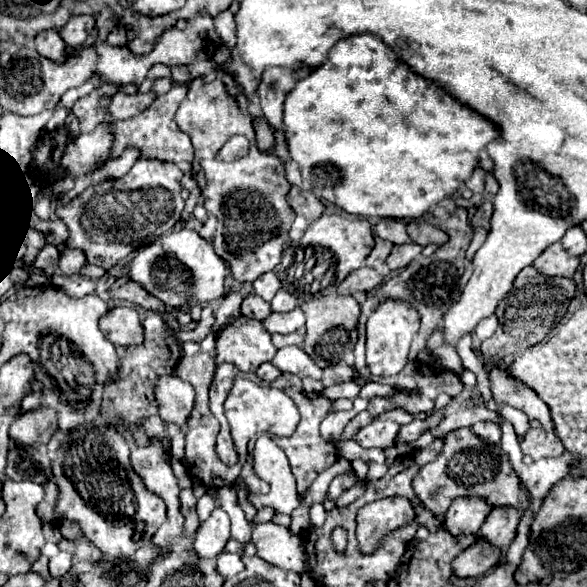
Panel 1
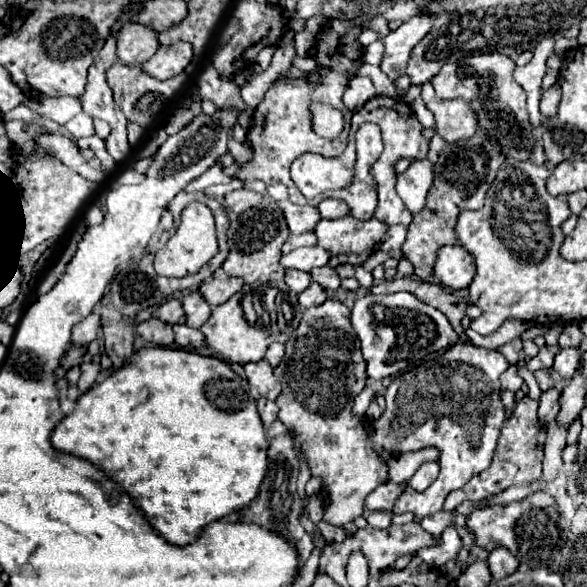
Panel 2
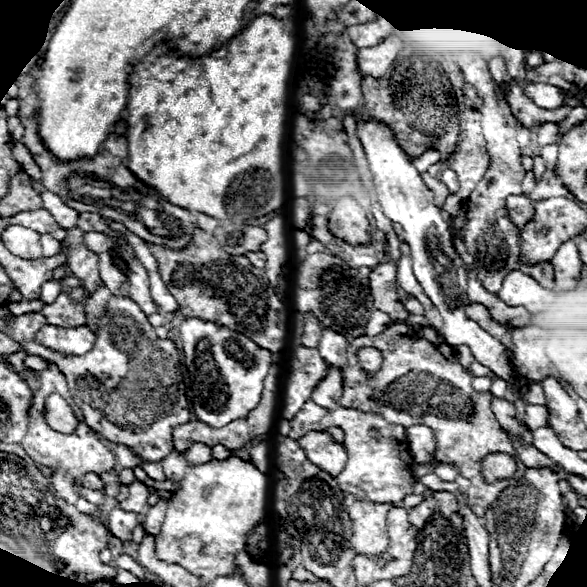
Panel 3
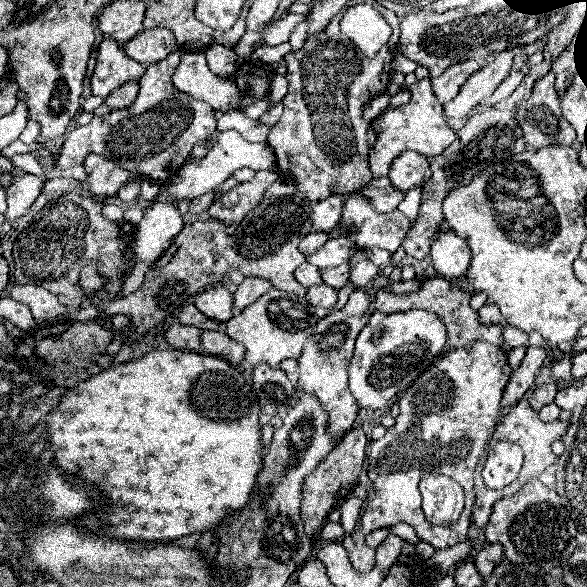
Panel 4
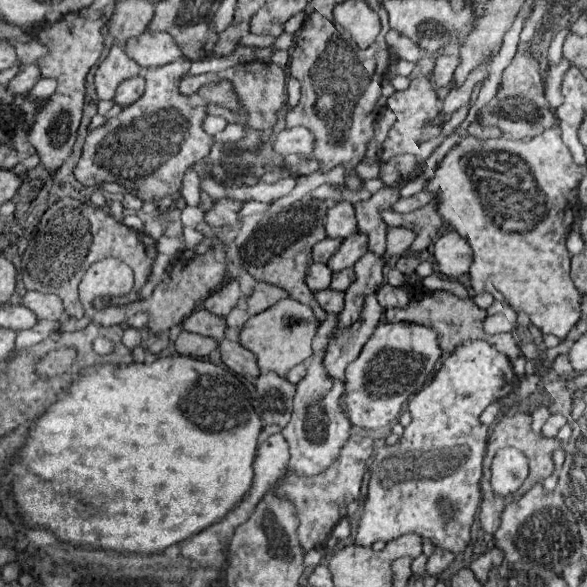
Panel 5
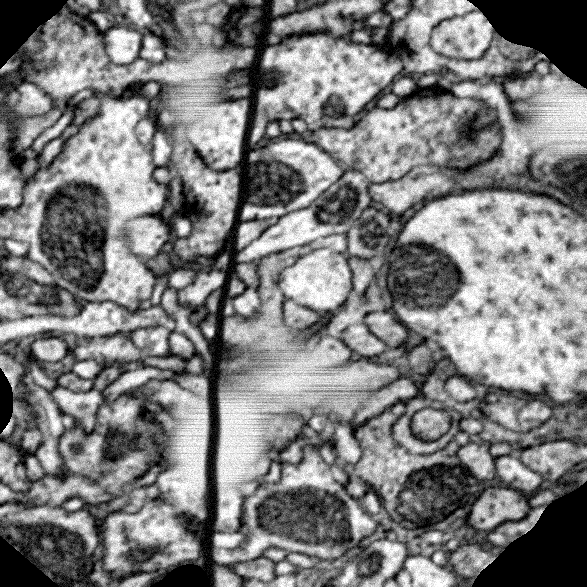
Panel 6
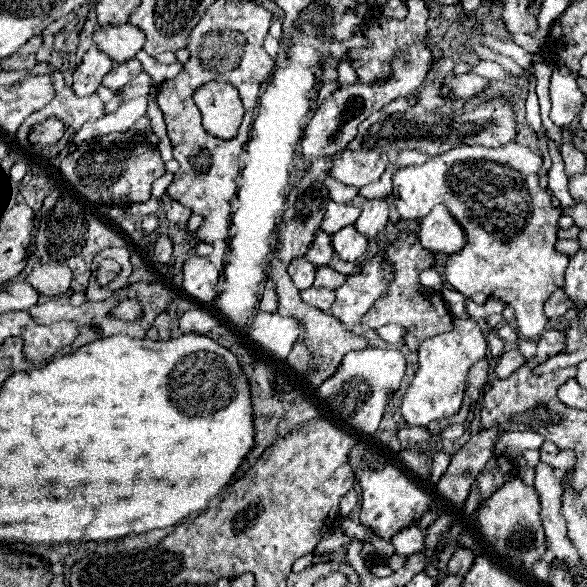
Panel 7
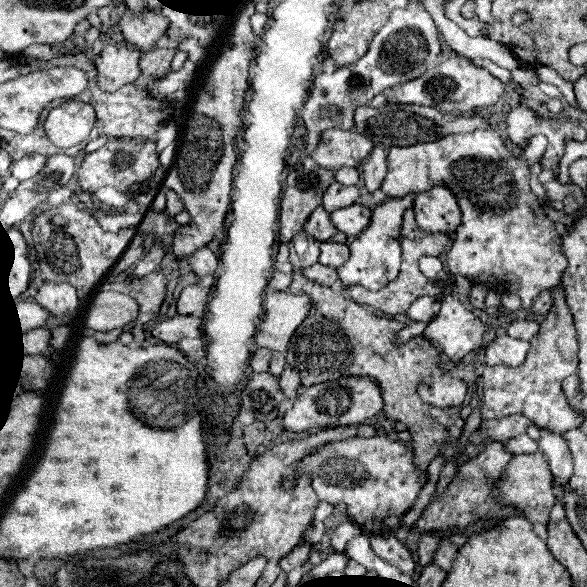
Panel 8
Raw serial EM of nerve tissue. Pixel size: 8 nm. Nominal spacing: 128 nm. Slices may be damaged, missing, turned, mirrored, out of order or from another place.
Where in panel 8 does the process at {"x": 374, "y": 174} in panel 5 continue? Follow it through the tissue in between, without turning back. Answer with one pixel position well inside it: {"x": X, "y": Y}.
{"x": 349, "y": 176}

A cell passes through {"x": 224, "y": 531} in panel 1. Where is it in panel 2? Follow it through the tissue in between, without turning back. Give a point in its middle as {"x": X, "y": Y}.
{"x": 399, "y": 43}

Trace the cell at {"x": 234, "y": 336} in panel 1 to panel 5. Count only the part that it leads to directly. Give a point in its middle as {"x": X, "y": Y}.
{"x": 370, "y": 213}

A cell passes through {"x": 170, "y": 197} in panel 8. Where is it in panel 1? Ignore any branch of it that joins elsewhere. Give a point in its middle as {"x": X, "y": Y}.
{"x": 334, "y": 373}

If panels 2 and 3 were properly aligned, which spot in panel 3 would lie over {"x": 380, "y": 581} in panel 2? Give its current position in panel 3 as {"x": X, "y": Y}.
{"x": 0, "y": 255}

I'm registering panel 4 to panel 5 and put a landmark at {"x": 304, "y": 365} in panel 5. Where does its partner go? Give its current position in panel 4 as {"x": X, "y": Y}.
{"x": 298, "y": 357}

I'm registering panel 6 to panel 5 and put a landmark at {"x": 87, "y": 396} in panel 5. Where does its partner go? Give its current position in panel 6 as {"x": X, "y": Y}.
{"x": 512, "y": 362}

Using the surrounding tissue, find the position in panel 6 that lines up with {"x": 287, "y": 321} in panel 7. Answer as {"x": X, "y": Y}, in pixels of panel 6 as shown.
{"x": 282, "y": 279}

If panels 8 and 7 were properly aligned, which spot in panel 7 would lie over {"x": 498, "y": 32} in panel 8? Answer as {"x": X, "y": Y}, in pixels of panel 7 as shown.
{"x": 507, "y": 42}

